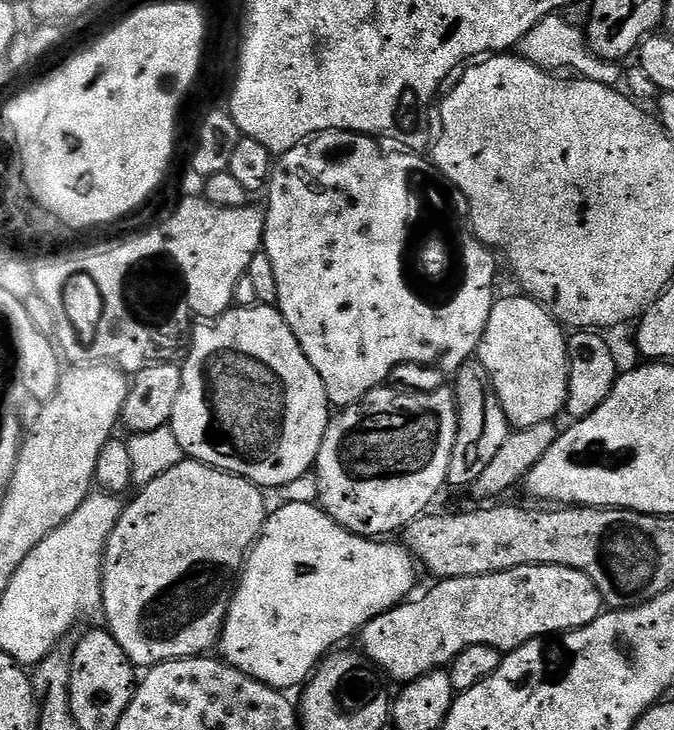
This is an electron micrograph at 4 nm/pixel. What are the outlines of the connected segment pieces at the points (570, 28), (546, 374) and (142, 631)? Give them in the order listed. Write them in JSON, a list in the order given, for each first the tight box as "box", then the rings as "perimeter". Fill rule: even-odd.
[{"box":[518,14,625,85],"perimeter":[[[553,14],[542,18],[520,39],[518,45],[519,55],[523,56],[534,66],[553,74],[564,74],[569,68],[569,73],[577,77],[598,82],[599,84],[619,85],[625,79],[625,69],[619,63],[603,60],[601,56],[593,56],[588,49],[588,38],[583,27],[575,28],[568,20],[563,20],[563,15]]]},{"box":[478,295,569,429],"perimeter":[[[519,295],[493,303],[478,349],[478,359],[492,375],[492,392],[502,402],[513,429],[555,421],[568,403],[569,337],[548,309],[527,295]]]},{"box":[102,458,269,670],"perimeter":[[[191,458],[184,459],[178,466],[166,470],[161,476],[156,476],[154,479],[147,481],[143,486],[145,488],[129,504],[127,501],[126,507],[121,511],[118,522],[110,534],[108,546],[104,550],[102,616],[108,619],[107,631],[112,633],[113,638],[118,642],[118,646],[122,646],[122,650],[126,650],[130,662],[137,669],[147,670],[162,662],[188,660],[191,656],[203,656],[211,653],[217,647],[220,629],[224,627],[224,620],[228,617],[228,607],[232,604],[234,584],[233,581],[212,579],[220,575],[228,576],[231,572],[239,573],[243,569],[252,545],[259,540],[260,532],[264,529],[264,521],[268,519],[269,509],[264,508],[265,493],[246,478],[236,476],[232,472],[224,472],[221,468],[215,468],[202,463],[201,460]]]}]

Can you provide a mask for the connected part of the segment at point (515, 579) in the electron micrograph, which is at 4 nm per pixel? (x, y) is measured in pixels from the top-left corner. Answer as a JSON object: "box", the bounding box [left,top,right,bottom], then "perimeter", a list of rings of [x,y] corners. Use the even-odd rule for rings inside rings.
{"box":[359,564,606,682],"perimeter":[[[531,564],[518,566],[509,572],[441,580],[433,585],[421,600],[412,598],[396,605],[390,611],[374,618],[359,633],[359,647],[363,655],[367,656],[377,669],[387,673],[393,681],[396,679],[409,682],[420,679],[436,669],[447,669],[452,659],[470,646],[490,646],[507,654],[539,636],[554,636],[584,628],[594,622],[594,618],[598,618],[606,608],[604,599],[598,594],[598,586],[594,586],[594,582],[586,578],[582,570],[574,570],[570,566]]]}

